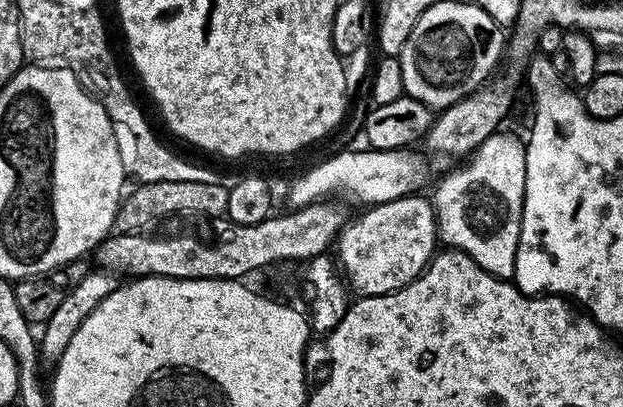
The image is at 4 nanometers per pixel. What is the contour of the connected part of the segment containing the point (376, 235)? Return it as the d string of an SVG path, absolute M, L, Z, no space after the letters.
M409 196L369 206L340 231L334 250L347 285L369 298L401 290L424 273L438 250L436 208L424 196Z

